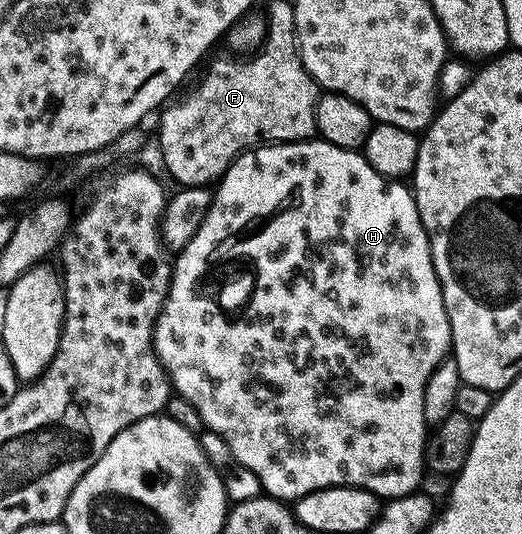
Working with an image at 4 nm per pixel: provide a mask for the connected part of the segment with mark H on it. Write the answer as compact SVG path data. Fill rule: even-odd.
M310 139L308 141L262 143L245 150L229 164L229 169L221 176L220 181L216 182L212 195L213 201L209 205L209 210L199 231L195 231L191 243L187 243L187 247L183 247L176 254L177 261L175 257L172 262L169 293L165 297L161 314L158 315L157 322L153 325L153 349L157 352L157 358L161 360L161 366L169 375L172 392L178 397L187 399L187 403L191 403L191 407L195 407L195 411L199 411L199 419L203 419L205 429L219 435L223 439L223 443L227 443L227 447L231 447L231 455L235 455L235 459L239 459L239 463L243 463L243 467L255 471L262 490L268 496L276 497L279 501L295 503L303 495L311 495L311 491L339 487L340 485L353 485L357 489L366 489L382 499L407 497L418 492L420 485L417 484L420 483L421 476L426 476L427 473L425 464L427 426L423 415L423 391L427 391L427 379L431 379L435 367L439 367L439 363L450 356L453 340L451 339L451 323L447 319L447 307L443 303L443 291L439 279L435 275L435 267L431 259L429 236L419 219L419 207L417 200L413 198L412 188L400 180L379 175L379 171L375 171L375 167L371 167L371 163L367 163L364 152L335 147L320 139Z

